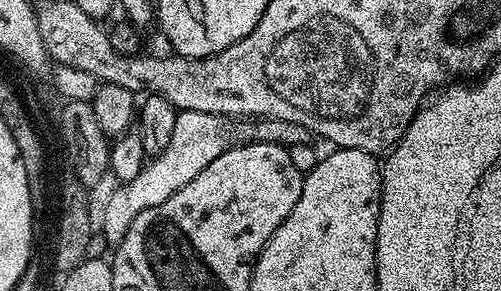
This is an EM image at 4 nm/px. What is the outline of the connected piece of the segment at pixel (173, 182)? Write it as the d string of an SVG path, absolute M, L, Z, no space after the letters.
M180 110L175 115L172 137L169 144L159 155L154 155L133 180L118 185L101 208L100 227L103 240L114 248L124 238L124 232L129 228L137 215L145 208L157 207L169 200L174 192L179 191L203 171L209 164L235 146L249 142L277 143L281 146L293 144L314 145L317 136L311 129L296 121L281 120L280 118L260 117L256 120L236 120L228 115L193 112Z

